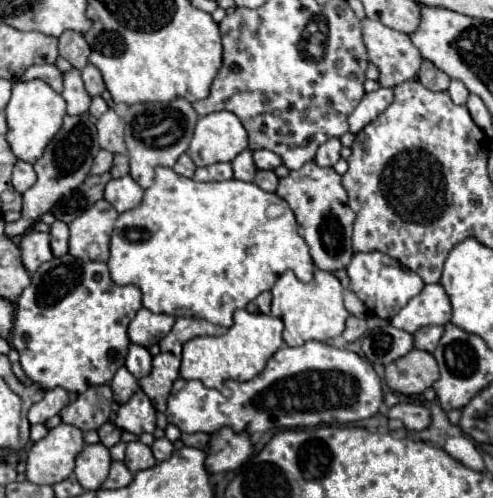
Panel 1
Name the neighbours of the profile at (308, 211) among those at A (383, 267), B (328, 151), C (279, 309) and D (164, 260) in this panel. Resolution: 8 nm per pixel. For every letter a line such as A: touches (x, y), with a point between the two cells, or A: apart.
A: touches (350, 261)
B: touches (320, 165)
C: touches (324, 270)
D: touches (298, 228)

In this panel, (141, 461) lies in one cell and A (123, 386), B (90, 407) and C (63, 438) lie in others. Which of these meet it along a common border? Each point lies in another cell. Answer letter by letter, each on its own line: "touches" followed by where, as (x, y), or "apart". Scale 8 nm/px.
A: apart
B: apart
C: apart

